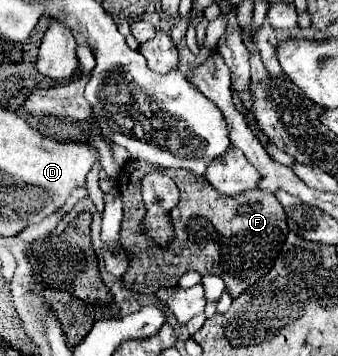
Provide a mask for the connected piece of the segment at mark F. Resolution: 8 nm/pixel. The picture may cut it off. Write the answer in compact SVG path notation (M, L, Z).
M169 170L169 176L177 184L181 198L171 210L175 240L167 248L155 248L139 232L145 208L141 200L141 184L123 178L119 182L119 194L123 198L123 224L121 242L131 254L129 268L121 278L129 290L155 294L163 286L175 284L183 272L199 270L203 276L217 274L225 280L231 296L239 296L243 290L253 286L263 274L271 270L277 254L289 232L285 210L279 200L263 190L251 190L237 196L219 194L205 178L191 174L189 170Z

